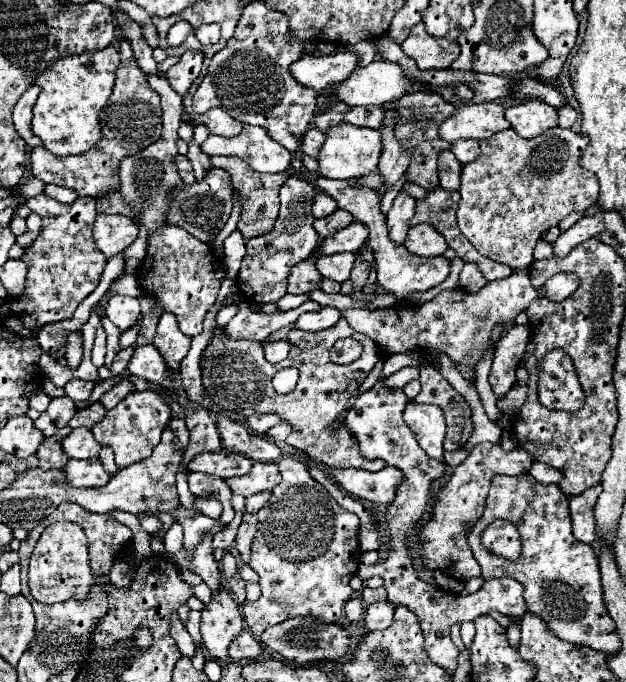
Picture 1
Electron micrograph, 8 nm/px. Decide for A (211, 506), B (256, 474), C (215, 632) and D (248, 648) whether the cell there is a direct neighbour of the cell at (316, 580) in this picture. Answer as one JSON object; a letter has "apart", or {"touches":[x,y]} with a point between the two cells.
{"A":"apart","B":{"touches":[280,475]},"C":{"touches":[242,617]},"D":{"touches":[251,632]}}

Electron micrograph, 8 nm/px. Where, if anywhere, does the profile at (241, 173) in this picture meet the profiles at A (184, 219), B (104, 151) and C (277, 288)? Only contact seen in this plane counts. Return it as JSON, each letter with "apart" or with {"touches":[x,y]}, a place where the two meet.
{"A":{"touches":[228,174]},"B":"apart","C":{"touches":[278,199]}}

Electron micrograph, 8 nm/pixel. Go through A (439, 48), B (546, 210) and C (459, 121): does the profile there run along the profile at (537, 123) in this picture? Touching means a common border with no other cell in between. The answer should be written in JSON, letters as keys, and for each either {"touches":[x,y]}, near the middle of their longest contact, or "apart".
{"A":"apart","B":{"touches":[533,136]},"C":{"touches":[505,117]}}

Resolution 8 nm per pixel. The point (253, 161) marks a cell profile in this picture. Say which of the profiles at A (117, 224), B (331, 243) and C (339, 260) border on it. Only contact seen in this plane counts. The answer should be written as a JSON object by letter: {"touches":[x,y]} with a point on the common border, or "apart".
{"A":"apart","B":"apart","C":"apart"}

